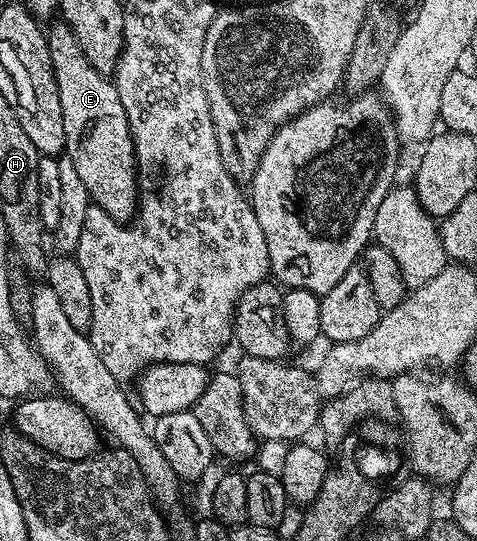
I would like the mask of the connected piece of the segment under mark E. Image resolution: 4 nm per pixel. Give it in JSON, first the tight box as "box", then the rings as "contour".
{"box":[47,21,138,223],"contour":[[[57,21],[47,28],[48,48],[50,49],[50,65],[54,69],[54,81],[58,85],[58,102],[62,104],[62,129],[64,130],[64,151],[66,158],[74,165],[82,185],[86,185],[89,200],[102,208],[110,217],[119,223],[128,223],[138,210],[138,188],[136,185],[136,150],[132,144],[132,130],[128,125],[126,109],[122,109],[122,97],[118,97],[115,82],[109,76],[98,73],[90,61],[86,61],[86,53],[82,53],[82,45],[78,45],[78,37],[68,28],[67,23]]]}

